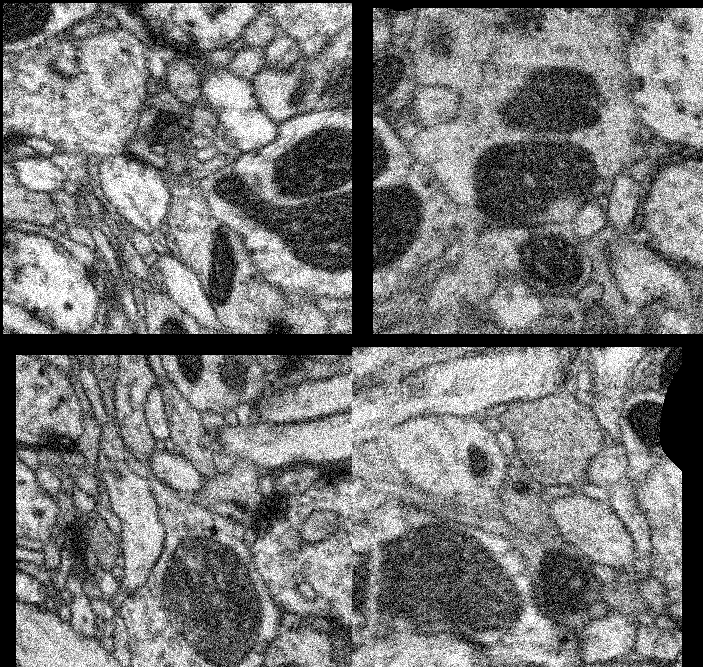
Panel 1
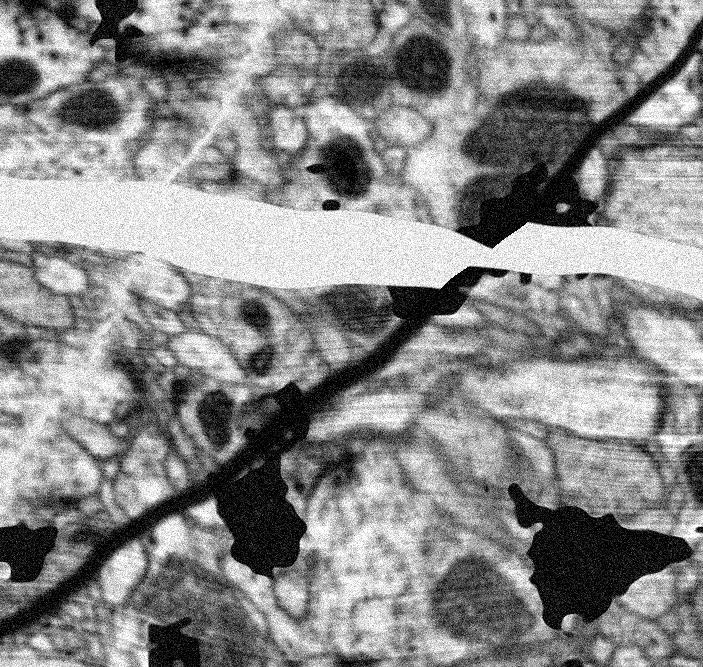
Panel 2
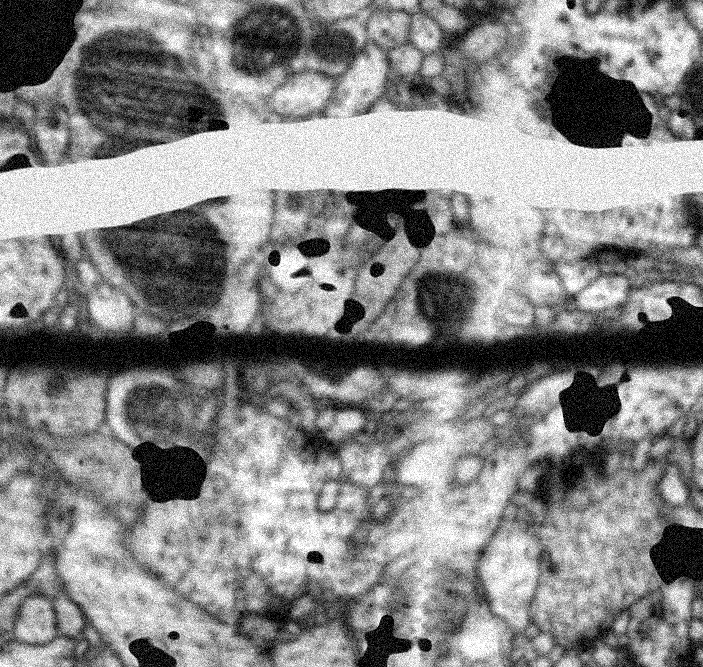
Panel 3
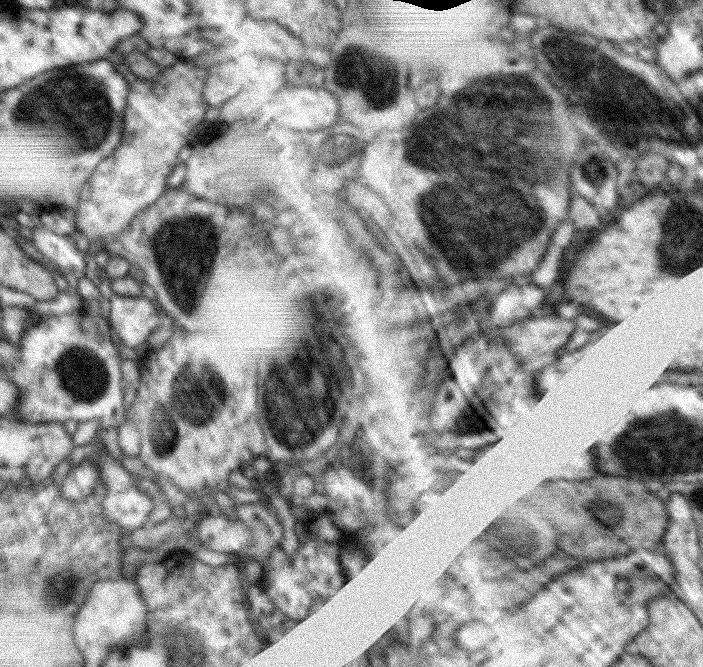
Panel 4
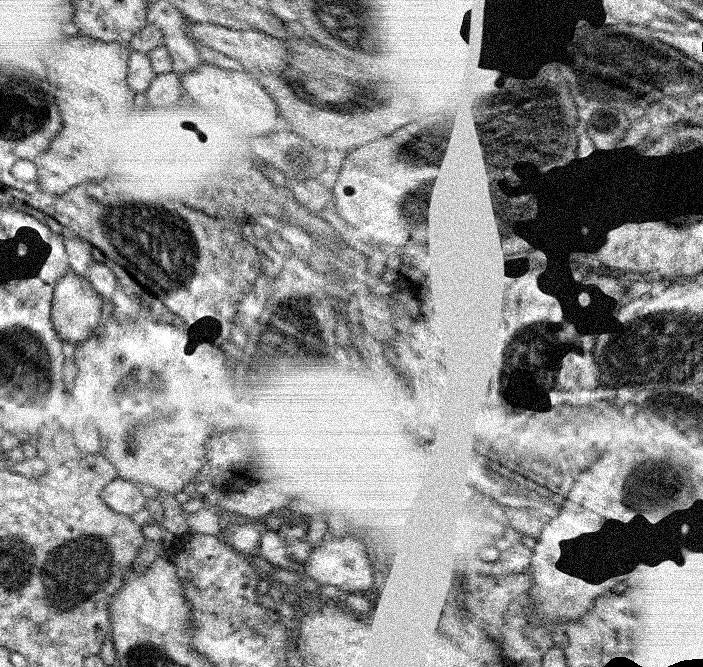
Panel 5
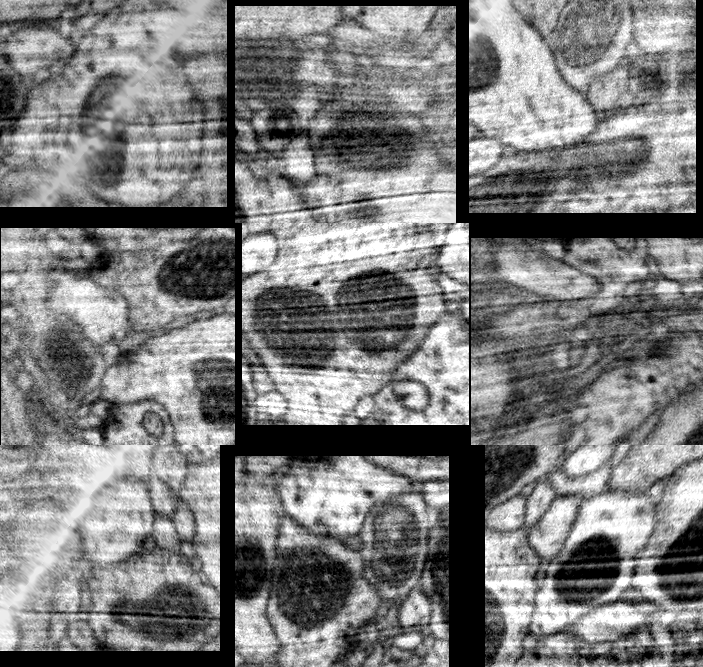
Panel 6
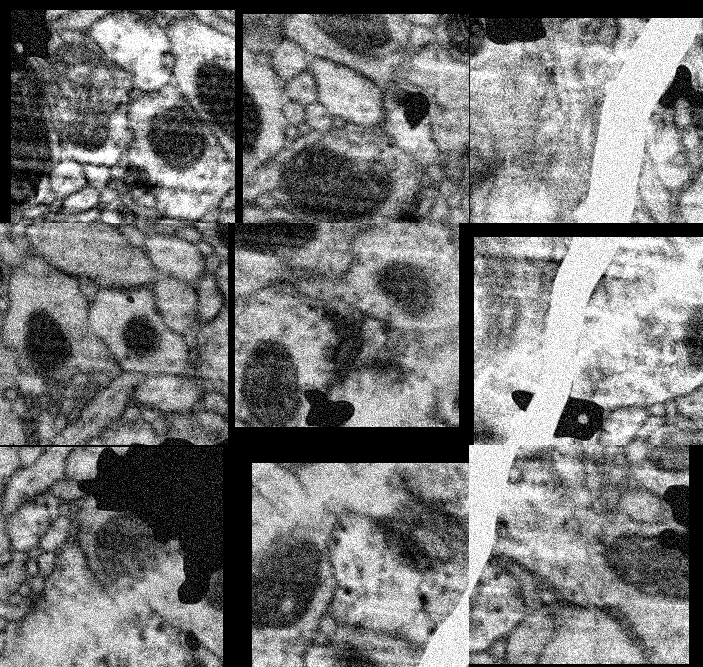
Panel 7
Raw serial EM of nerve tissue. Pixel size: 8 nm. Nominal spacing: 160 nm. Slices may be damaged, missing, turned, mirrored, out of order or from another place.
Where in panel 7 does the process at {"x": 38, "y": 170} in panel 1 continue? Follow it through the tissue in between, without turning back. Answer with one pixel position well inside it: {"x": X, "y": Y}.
{"x": 175, "y": 257}

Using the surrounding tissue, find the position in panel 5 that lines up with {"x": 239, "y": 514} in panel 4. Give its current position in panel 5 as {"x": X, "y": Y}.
{"x": 231, "y": 487}

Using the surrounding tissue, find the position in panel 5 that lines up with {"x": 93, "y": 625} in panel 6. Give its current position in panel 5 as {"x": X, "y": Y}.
{"x": 261, "y": 193}

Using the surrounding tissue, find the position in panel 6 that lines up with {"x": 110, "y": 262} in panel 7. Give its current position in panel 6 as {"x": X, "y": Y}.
{"x": 643, "y": 465}

